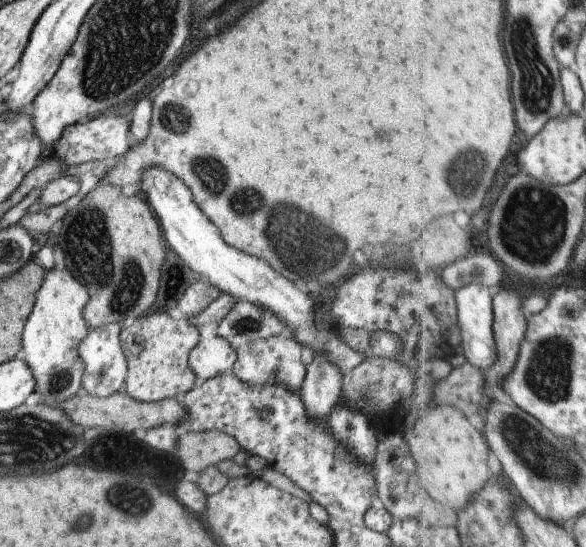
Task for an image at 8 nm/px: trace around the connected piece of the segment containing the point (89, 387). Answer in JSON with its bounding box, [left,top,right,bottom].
[77,323,127,398]

